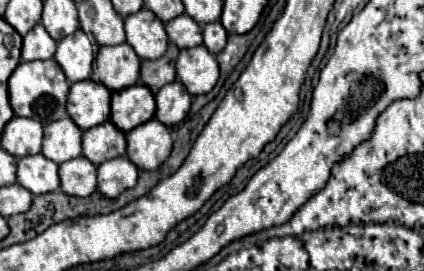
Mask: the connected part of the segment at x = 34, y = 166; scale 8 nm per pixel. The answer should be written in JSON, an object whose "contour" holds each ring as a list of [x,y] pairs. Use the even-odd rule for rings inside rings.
{"contour":[[[43,154],[25,156],[17,164],[17,182],[33,194],[47,194],[61,186],[59,164]]]}

